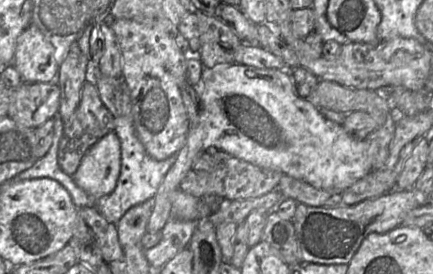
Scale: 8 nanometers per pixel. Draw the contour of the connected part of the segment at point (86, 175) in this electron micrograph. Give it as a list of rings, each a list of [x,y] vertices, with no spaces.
[[[109,132],[84,155],[73,178],[92,199],[98,199],[115,189],[120,169],[121,143]]]

